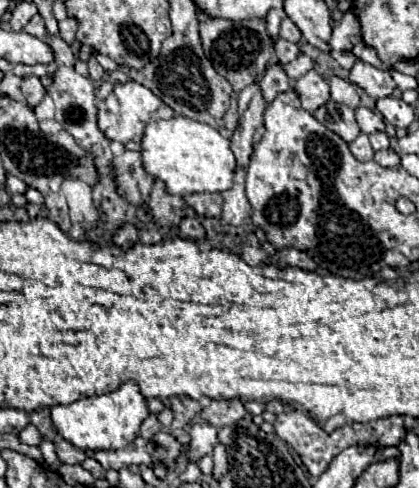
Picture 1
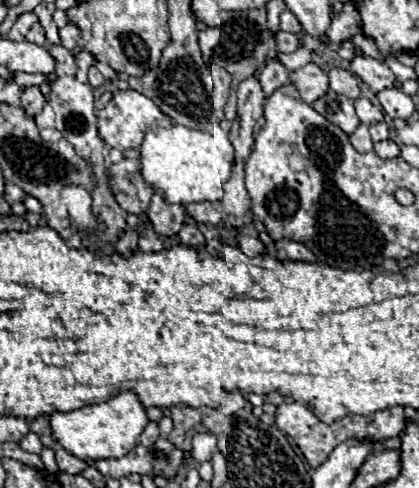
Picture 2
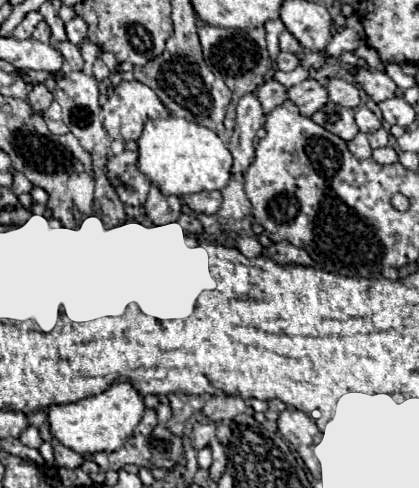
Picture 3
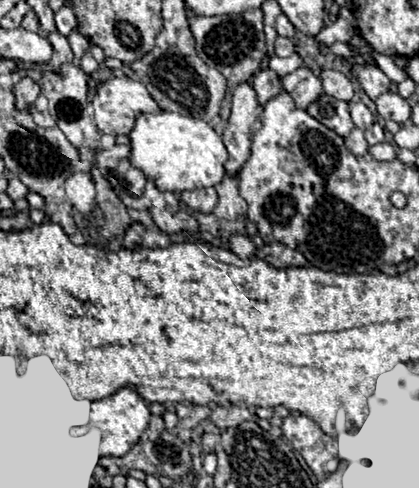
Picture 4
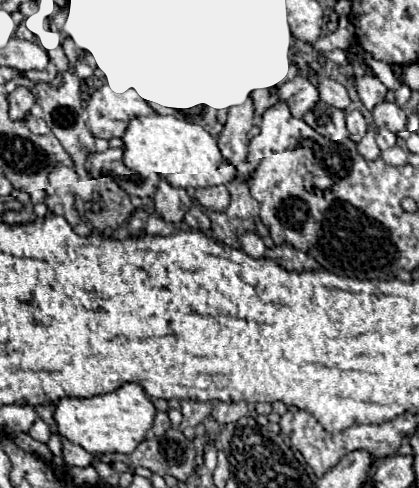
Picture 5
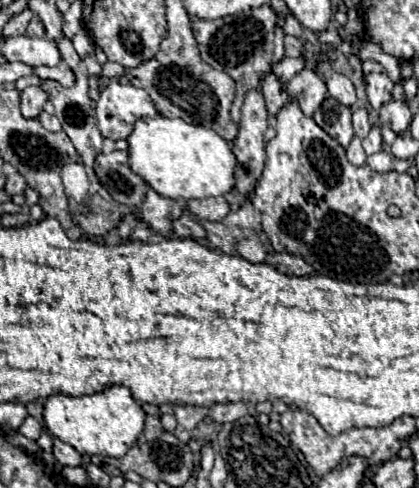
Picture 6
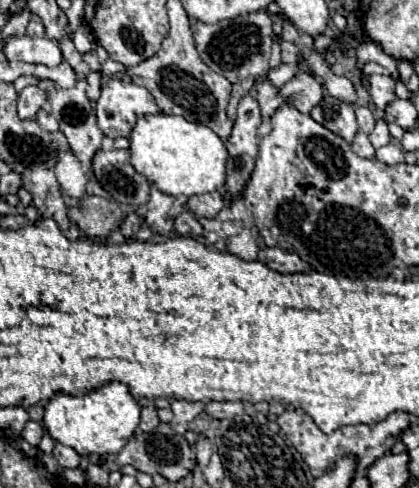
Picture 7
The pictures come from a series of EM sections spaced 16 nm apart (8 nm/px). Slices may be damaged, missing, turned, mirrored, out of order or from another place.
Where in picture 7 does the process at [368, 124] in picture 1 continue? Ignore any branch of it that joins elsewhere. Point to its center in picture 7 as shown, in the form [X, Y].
[366, 121]

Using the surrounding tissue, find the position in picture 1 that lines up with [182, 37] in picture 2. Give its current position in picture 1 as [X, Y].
[182, 28]

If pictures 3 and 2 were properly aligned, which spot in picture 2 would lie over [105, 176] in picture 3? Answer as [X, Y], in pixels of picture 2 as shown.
[102, 184]

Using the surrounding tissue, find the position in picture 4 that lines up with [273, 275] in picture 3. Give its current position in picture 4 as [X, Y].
[268, 276]

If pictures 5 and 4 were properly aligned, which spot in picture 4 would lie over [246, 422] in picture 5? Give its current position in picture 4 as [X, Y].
[247, 426]

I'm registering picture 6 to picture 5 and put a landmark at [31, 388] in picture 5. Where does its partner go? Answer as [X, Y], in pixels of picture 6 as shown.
[20, 387]

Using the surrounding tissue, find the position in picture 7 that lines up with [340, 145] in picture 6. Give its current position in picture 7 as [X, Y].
[343, 139]

